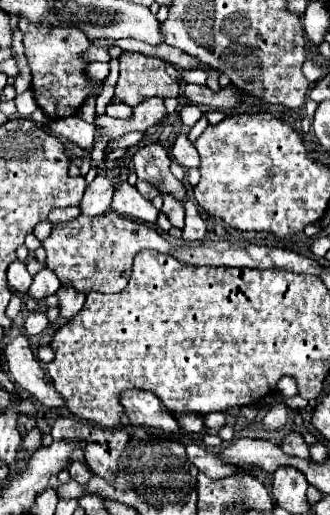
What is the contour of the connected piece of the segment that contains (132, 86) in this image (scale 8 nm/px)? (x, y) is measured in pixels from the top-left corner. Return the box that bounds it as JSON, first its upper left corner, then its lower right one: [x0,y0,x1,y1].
[114,53,180,107]

